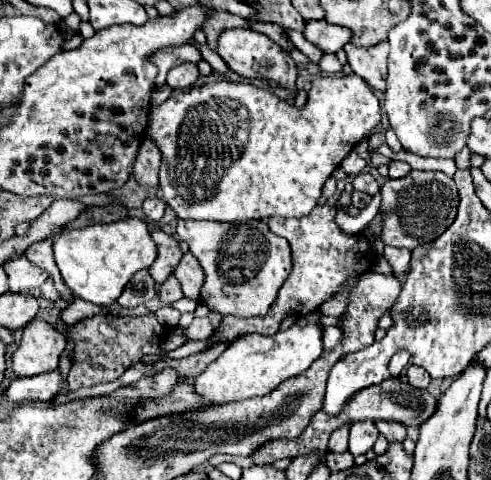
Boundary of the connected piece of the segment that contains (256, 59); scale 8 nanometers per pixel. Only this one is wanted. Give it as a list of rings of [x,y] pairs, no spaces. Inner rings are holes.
[[[231,28],[223,30],[219,40],[217,40],[217,54],[225,60],[225,64],[237,72],[243,78],[265,78],[281,84],[291,92],[291,96],[297,96],[295,88],[295,78],[297,78],[297,68],[289,52],[285,52],[281,46],[277,46],[271,38],[267,38],[261,32],[255,32],[251,28]]]

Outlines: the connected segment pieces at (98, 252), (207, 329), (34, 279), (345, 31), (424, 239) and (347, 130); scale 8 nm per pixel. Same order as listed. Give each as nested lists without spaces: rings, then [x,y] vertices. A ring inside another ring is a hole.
[[[127,216],[125,220],[109,224],[91,224],[85,228],[69,228],[55,240],[55,262],[63,282],[75,296],[97,306],[107,306],[121,296],[131,276],[149,268],[157,258],[157,244],[153,242],[147,222],[143,218]]]
[[[195,318],[187,328],[183,328],[183,334],[187,340],[205,340],[213,332],[213,326],[209,318]]]
[[[27,258],[11,260],[9,264],[5,264],[5,272],[9,276],[11,292],[27,292],[27,290],[39,288],[49,278],[47,270],[29,264]]]
[[[309,20],[305,28],[305,38],[313,44],[317,44],[323,52],[339,52],[353,36],[349,28],[329,24],[327,20]]]
[[[411,170],[405,178],[387,180],[381,188],[383,202],[383,244],[413,250],[421,244],[427,244],[441,236],[455,220],[457,214],[457,188],[453,178],[443,172],[425,172],[425,170]]]
[[[357,74],[315,78],[303,110],[297,110],[267,90],[243,82],[219,80],[173,94],[161,106],[151,108],[145,134],[155,140],[163,154],[159,188],[165,202],[181,220],[245,222],[255,218],[267,220],[271,216],[307,216],[317,206],[323,182],[379,122],[379,100]],[[239,105],[249,112],[247,118],[239,116]]]

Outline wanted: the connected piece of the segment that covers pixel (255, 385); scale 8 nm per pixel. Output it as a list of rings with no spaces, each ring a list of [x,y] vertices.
[[[309,314],[309,316],[301,316],[297,318],[297,322],[287,328],[287,330],[279,330],[273,336],[263,336],[263,334],[249,334],[243,336],[241,340],[235,340],[233,344],[229,344],[225,348],[225,352],[213,360],[193,382],[195,392],[209,404],[229,404],[229,402],[237,402],[237,400],[247,400],[247,398],[255,398],[255,396],[265,396],[269,392],[273,392],[281,382],[285,382],[287,378],[293,378],[301,372],[305,372],[311,362],[317,360],[317,356],[321,356],[323,352],[323,344],[321,344],[321,324],[317,322],[321,314]]]

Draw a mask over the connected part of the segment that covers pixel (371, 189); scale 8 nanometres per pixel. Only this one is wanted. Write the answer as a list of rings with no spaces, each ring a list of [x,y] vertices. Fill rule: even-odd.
[[[361,172],[353,178],[353,186],[355,190],[361,190],[361,192],[367,192],[367,194],[375,194],[379,190],[379,184],[375,182],[375,178],[369,174],[369,172]]]

